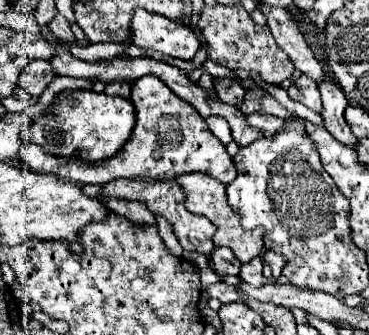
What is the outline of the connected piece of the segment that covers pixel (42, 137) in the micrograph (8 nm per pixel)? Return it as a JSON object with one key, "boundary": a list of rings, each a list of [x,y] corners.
{"boundary":[[[65,89],[55,97],[51,113],[33,119],[21,131],[21,137],[43,147],[51,155],[93,163],[103,161],[105,157],[113,157],[113,153],[117,153],[129,139],[133,125],[135,107],[129,99],[123,99],[119,95],[95,93],[93,89]]]}

